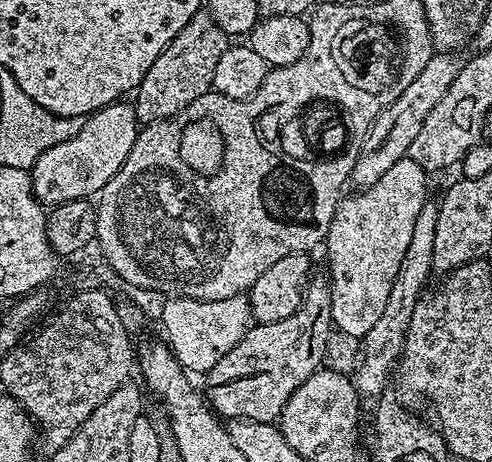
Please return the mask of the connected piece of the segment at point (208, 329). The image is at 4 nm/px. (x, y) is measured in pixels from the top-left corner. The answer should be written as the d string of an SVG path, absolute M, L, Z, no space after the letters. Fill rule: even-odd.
M246 295L224 300L194 300L184 296L164 299L163 332L171 353L188 373L206 374L252 327L251 301Z

